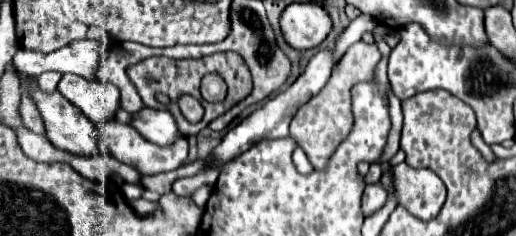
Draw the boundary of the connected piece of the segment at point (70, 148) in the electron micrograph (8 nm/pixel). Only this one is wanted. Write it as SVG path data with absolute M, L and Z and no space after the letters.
M34 82L32 84L32 90L30 90L30 96L34 98L42 118L44 118L44 126L46 126L46 136L48 140L58 146L60 150L66 150L66 152L72 152L76 156L86 156L86 158L92 158L92 156L100 156L100 148L98 148L98 130L94 128L94 124L84 118L84 114L80 114L80 110L76 110L76 106L72 106L64 96L60 96L58 92L54 94L44 94L38 90L38 84Z

